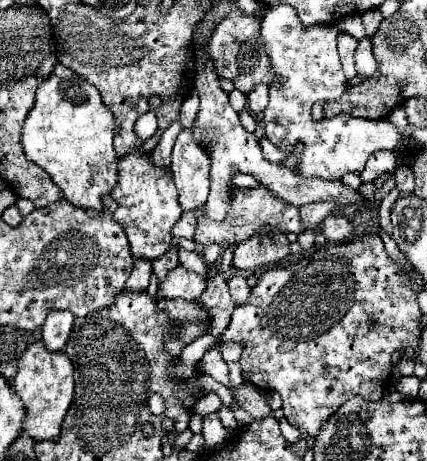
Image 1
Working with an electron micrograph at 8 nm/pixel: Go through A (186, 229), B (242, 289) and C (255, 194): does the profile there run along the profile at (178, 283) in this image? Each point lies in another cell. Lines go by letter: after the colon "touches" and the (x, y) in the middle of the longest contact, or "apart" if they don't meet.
A: apart
B: apart
C: apart

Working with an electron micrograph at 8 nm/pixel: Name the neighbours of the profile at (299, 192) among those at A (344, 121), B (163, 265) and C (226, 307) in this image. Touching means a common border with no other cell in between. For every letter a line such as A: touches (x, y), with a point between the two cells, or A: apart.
A: touches (316, 175)
B: apart
C: apart

